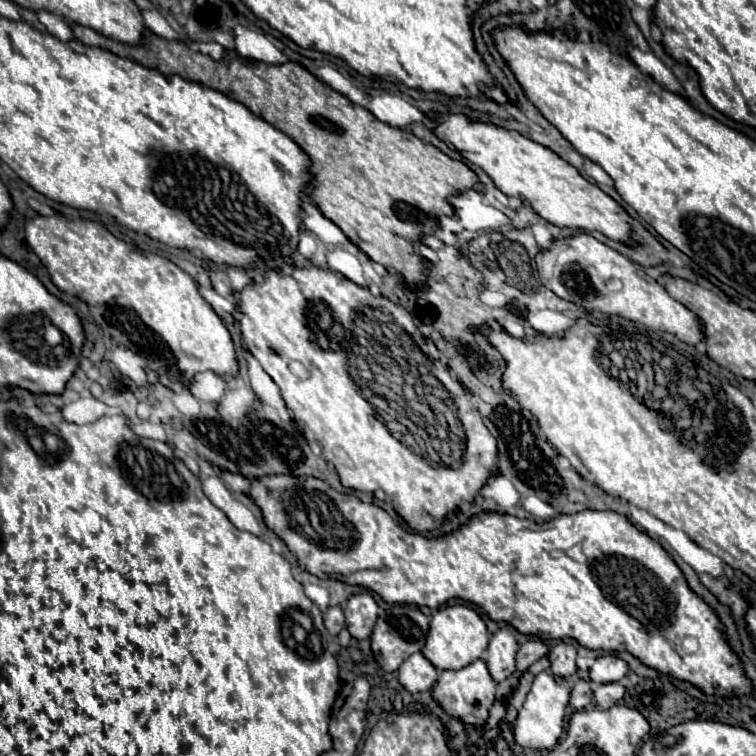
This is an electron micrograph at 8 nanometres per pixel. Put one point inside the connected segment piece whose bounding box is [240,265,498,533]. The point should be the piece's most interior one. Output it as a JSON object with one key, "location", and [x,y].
{"location":[308,317]}

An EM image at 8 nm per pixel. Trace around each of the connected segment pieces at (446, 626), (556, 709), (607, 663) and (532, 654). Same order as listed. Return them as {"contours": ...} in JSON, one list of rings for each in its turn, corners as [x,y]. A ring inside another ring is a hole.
{"contours":[[[[454,605],[454,607],[444,607],[440,611],[436,611],[430,617],[430,631],[422,649],[422,655],[438,669],[438,671],[446,671],[446,669],[462,669],[470,663],[474,663],[476,659],[480,659],[486,651],[490,633],[484,625],[484,621],[478,617],[476,611],[472,611],[466,605]]],[[[544,671],[536,675],[532,683],[532,691],[526,695],[522,709],[514,721],[514,741],[524,749],[552,749],[558,743],[558,737],[564,731],[564,713],[570,699],[570,689],[566,687],[564,677],[554,677]]],[[[602,655],[590,667],[590,679],[596,683],[616,683],[622,681],[628,673],[628,665],[612,655]]],[[[534,639],[534,641],[526,641],[524,645],[520,645],[518,653],[516,653],[516,671],[526,671],[534,661],[538,661],[540,657],[544,657],[548,653],[548,647]]]]}

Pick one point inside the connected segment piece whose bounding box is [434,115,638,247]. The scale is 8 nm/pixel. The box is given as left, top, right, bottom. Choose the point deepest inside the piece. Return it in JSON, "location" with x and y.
{"location":[520,167]}

